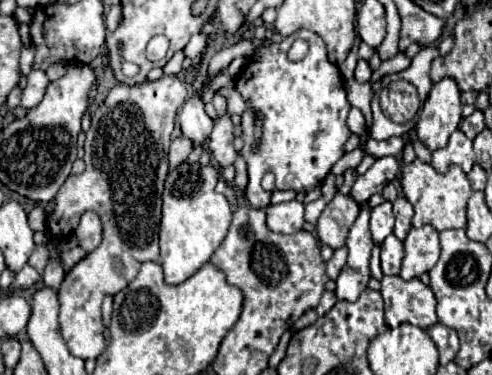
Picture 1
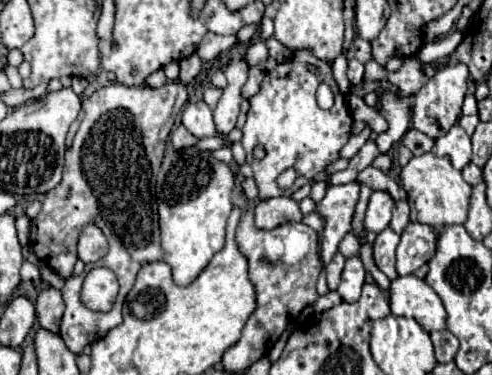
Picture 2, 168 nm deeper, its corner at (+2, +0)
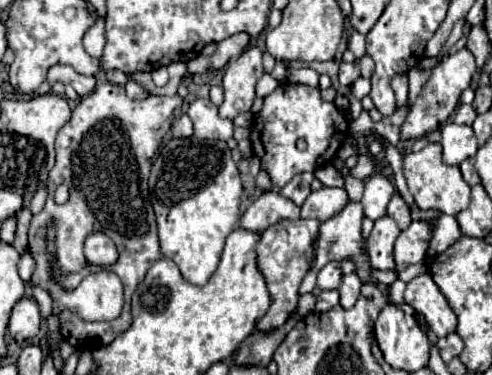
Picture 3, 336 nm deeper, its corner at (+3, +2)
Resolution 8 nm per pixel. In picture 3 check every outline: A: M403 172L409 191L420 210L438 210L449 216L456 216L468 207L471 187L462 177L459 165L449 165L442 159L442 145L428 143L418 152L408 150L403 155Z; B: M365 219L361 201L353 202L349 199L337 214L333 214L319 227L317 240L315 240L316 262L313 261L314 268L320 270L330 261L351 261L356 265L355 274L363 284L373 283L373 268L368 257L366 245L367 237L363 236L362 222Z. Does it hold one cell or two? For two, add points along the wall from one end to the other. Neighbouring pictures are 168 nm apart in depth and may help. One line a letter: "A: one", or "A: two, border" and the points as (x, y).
A: one
B: one

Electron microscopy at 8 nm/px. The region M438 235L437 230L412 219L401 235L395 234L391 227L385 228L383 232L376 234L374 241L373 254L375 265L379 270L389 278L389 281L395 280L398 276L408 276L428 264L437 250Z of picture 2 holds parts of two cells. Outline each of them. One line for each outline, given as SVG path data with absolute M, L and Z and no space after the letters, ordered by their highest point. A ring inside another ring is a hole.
M412 219L400 235L396 250L398 276L408 276L428 264L437 250L437 230Z
M387 227L383 232L376 234L372 245L375 265L389 278L389 281L397 278L396 250L399 242L400 235L395 234L391 227Z

